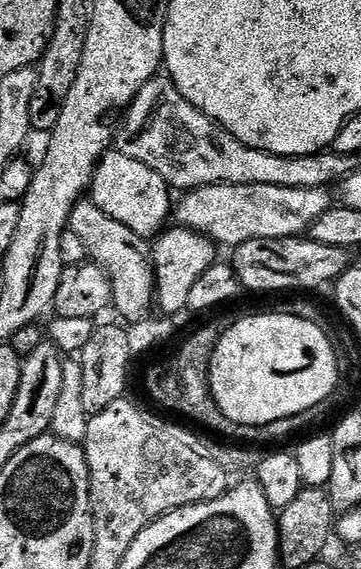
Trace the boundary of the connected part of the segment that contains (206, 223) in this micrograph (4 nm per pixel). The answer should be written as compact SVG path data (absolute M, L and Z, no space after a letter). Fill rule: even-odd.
M204 185L202 189L190 189L184 194L185 197L176 202L175 205L175 221L182 229L194 229L196 233L201 233L205 237L209 237L218 246L230 245L236 247L247 243L251 239L283 239L284 237L300 237L308 234L309 229L315 223L315 219L319 219L319 215L323 215L323 211L327 211L335 203L335 197L332 197L329 189L304 189L303 187L271 187L270 185Z

